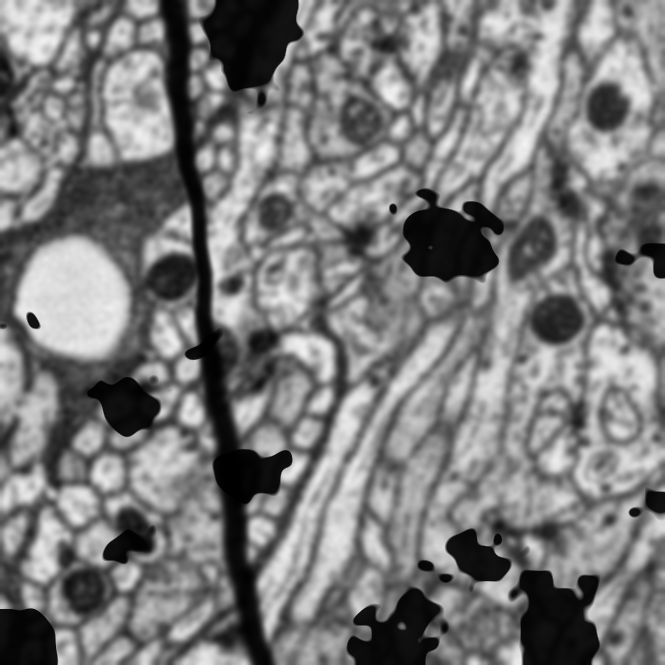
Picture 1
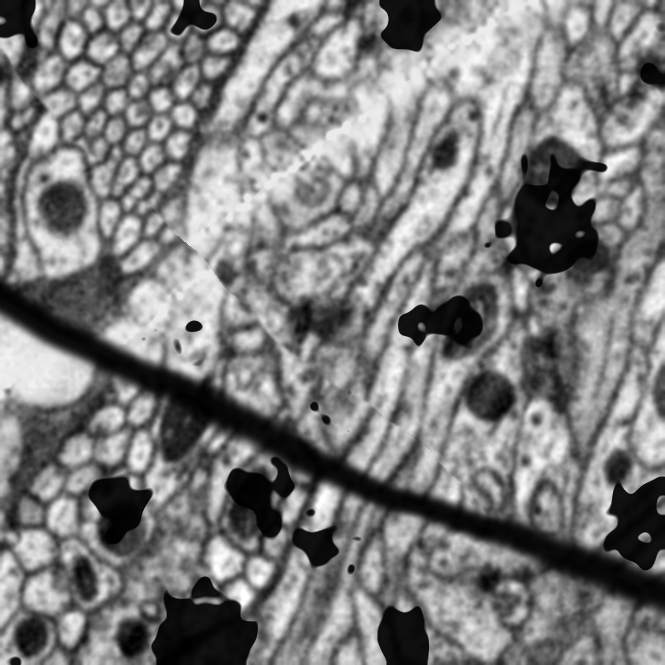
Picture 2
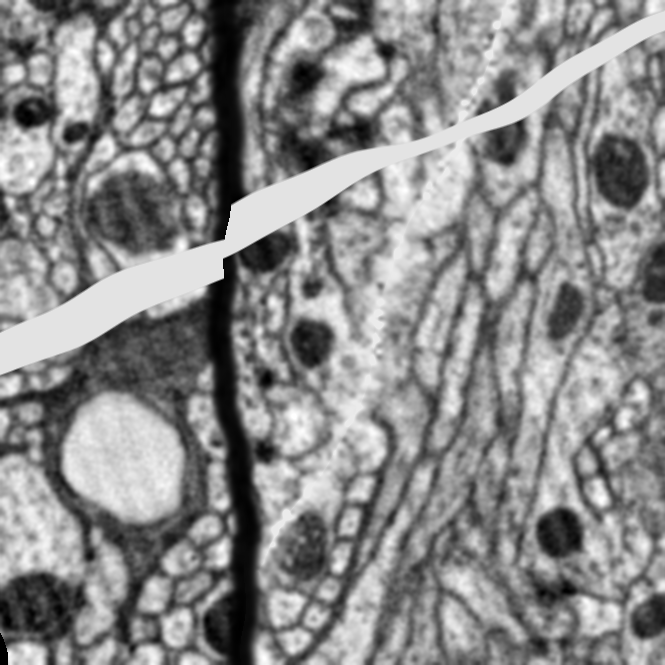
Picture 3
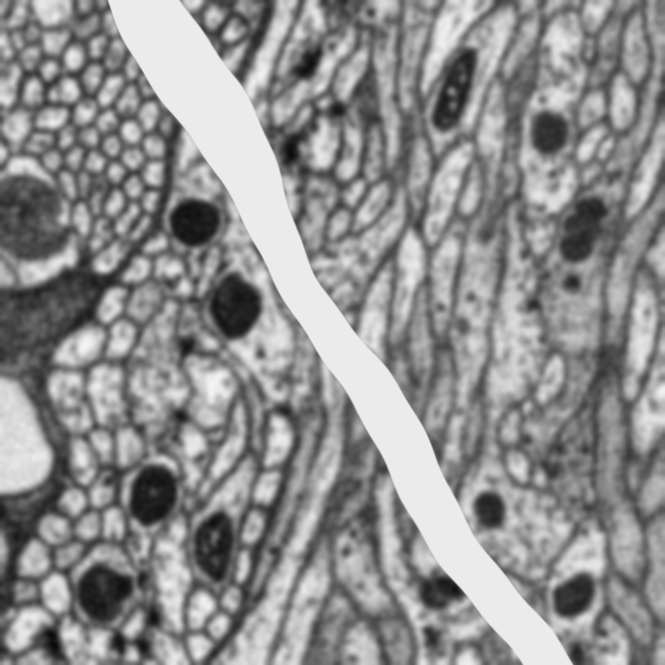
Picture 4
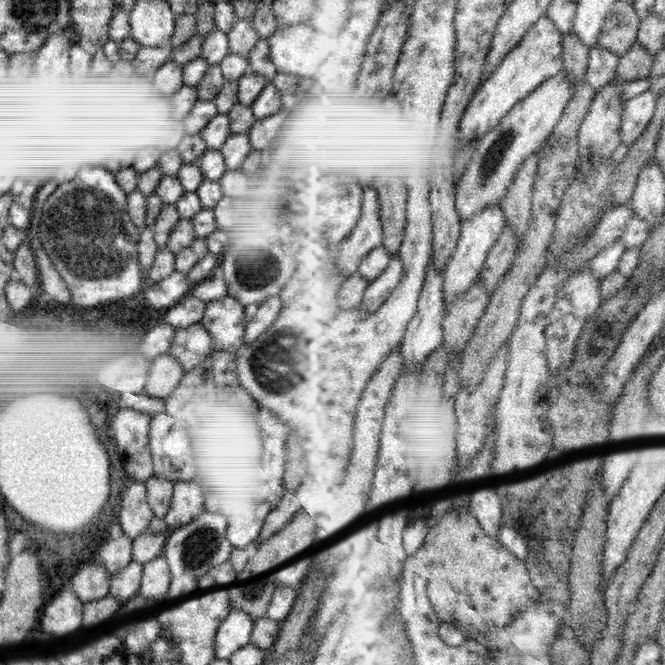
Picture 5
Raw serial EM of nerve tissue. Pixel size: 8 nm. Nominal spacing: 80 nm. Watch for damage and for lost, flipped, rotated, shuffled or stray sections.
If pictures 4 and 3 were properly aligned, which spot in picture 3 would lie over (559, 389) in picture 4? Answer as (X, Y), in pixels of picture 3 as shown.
(642, 410)

